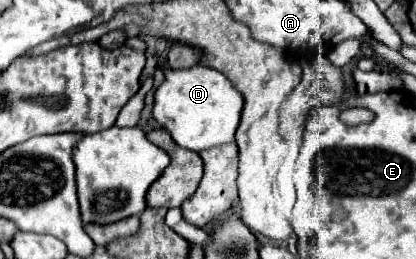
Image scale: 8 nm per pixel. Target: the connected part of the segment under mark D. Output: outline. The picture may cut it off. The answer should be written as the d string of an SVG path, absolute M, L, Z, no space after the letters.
M192 66L182 70L166 70L164 82L154 92L152 116L166 128L180 148L200 152L204 148L234 142L234 132L242 114L242 94L232 86L232 82L214 68Z

